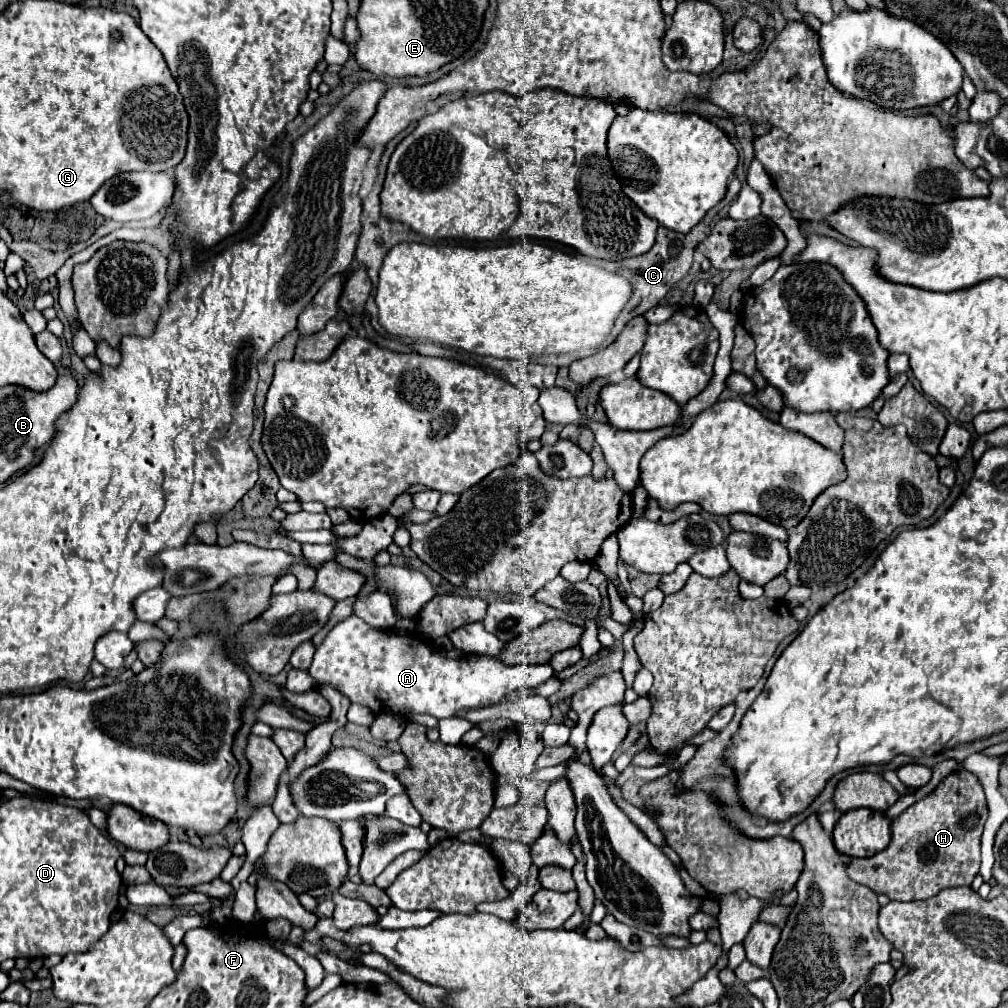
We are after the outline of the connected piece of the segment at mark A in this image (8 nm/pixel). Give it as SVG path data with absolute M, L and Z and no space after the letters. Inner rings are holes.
M349 616L333 626L333 630L325 636L321 646L315 650L313 662L309 666L309 676L315 680L315 686L333 686L339 694L347 696L351 704L361 704L369 708L373 714L429 714L437 720L443 718L457 718L459 712L467 708L487 708L505 700L511 692L521 688L539 686L547 682L555 670L551 664L535 664L535 666L509 666L497 658L483 656L483 654L467 654L463 658L447 658L445 652L429 640L419 636L397 634L395 630L375 630L363 620Z

